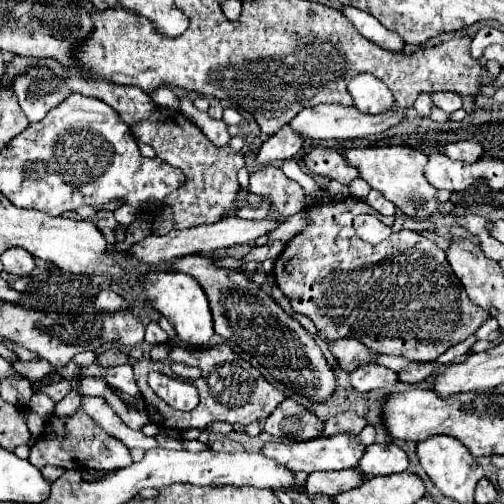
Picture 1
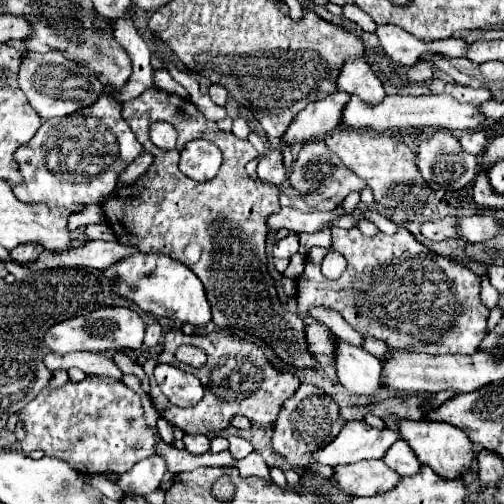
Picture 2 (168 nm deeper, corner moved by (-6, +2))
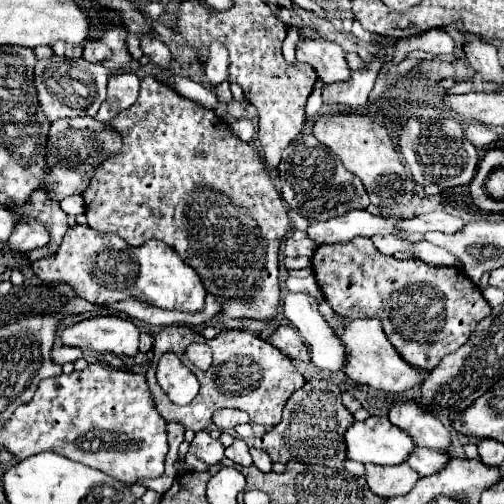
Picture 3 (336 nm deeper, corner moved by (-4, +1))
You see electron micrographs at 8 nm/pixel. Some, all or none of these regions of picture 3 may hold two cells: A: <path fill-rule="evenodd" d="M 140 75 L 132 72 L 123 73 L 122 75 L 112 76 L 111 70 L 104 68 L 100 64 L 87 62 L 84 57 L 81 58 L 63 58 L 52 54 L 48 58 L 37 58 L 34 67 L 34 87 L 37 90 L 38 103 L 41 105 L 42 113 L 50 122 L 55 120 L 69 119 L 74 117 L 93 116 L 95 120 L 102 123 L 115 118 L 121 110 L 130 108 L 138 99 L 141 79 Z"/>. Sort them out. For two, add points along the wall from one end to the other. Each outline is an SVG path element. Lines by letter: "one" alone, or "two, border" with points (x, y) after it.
A: two, border (111, 76), (106, 81), (106, 95), (94, 116)

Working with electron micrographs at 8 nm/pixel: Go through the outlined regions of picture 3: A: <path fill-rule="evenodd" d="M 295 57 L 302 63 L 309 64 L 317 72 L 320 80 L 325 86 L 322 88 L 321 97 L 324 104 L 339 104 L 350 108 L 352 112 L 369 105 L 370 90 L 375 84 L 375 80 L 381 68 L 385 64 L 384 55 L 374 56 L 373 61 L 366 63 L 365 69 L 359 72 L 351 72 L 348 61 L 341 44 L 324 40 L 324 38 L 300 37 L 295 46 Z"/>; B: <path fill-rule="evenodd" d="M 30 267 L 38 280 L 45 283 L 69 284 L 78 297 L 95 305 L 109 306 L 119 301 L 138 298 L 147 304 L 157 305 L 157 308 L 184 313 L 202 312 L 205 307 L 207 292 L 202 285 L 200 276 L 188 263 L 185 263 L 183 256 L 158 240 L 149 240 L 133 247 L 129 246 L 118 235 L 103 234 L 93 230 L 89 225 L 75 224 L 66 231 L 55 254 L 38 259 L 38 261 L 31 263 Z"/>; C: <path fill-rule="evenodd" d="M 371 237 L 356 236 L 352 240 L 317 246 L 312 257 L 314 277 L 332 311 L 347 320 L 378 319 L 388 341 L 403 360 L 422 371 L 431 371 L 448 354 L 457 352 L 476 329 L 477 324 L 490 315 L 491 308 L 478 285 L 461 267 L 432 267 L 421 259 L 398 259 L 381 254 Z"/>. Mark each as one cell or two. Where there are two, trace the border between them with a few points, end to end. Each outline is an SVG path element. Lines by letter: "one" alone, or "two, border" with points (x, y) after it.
A: two, border (352, 72), (349, 79), (344, 82), (340, 81), (325, 85)
B: one
C: one

